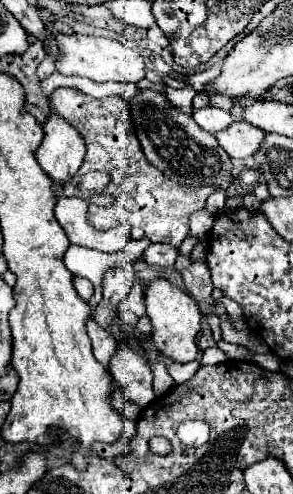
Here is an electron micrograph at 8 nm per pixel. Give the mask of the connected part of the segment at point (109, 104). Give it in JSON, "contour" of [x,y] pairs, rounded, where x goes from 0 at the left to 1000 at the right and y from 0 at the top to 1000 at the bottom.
{"contour":[[[191,178],[171,190],[171,215],[177,227],[218,239],[225,247],[239,247],[239,255],[253,255],[294,287],[294,316],[266,348],[266,360],[259,368],[232,368],[205,393],[300,405],[314,389],[266,381],[273,360],[321,344],[362,348],[375,352],[375,368],[355,381],[355,389],[396,397],[396,417],[382,421],[300,417],[300,449],[328,466],[375,466],[416,453],[444,453],[485,462],[519,490],[614,498],[642,478],[648,433],[689,425],[703,417],[703,401],[730,385],[744,385],[744,377],[614,377],[608,368],[587,368],[546,344],[532,344],[478,304],[478,287],[457,267],[437,206],[416,202],[410,194],[369,194],[328,202],[253,178]]]}

